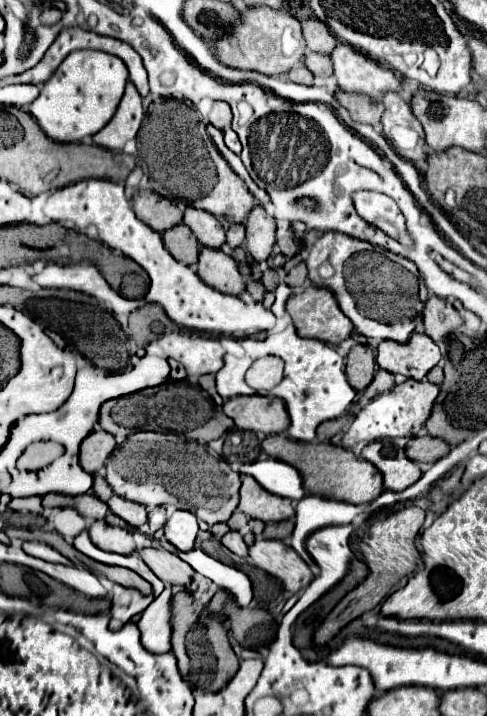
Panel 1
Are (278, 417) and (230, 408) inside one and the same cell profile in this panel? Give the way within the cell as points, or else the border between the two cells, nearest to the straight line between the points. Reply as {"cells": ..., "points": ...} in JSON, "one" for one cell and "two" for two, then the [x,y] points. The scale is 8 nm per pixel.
{"cells":"one","points":[[252,412]]}

